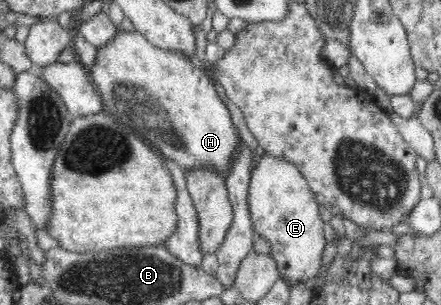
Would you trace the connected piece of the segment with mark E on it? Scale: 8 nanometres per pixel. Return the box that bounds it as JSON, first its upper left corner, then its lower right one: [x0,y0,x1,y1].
[248,152,326,286]

